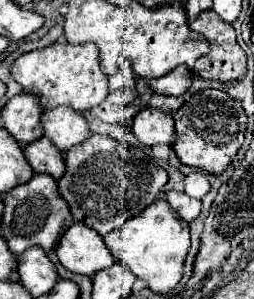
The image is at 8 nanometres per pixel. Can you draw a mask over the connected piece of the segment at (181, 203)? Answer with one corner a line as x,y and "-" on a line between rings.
170,191
170,193
166,193
166,199
168,199
168,203
178,211
178,215
180,215
184,221
194,221
194,219
200,215
202,203
200,203
198,199
188,197
188,195
182,193
182,191

